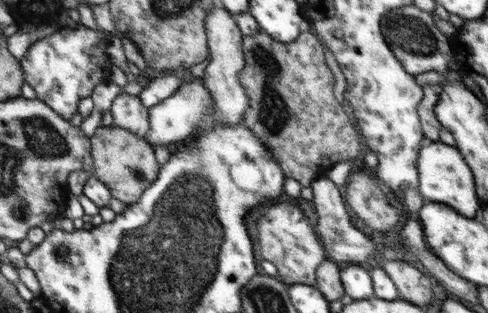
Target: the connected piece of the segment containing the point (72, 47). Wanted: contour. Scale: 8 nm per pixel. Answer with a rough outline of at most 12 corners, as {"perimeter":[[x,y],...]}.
{"perimeter":[[78,23],[34,41],[25,82],[65,120],[108,80],[105,34]]}

